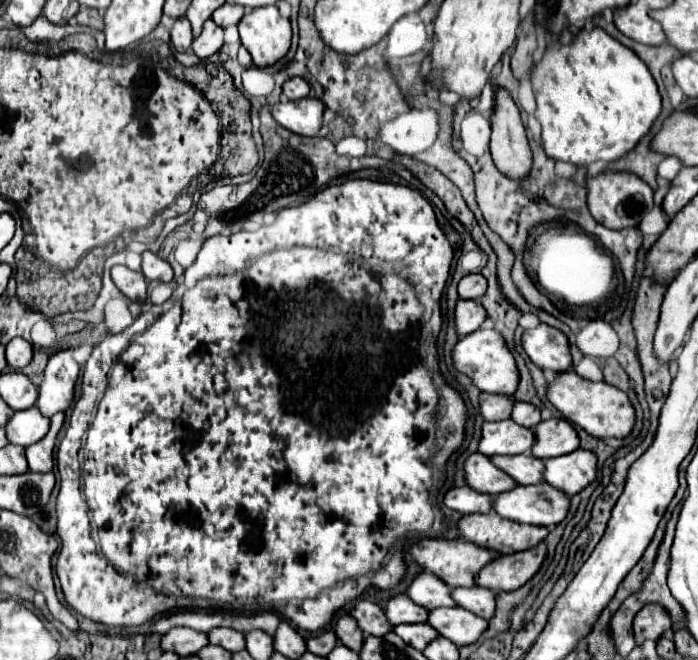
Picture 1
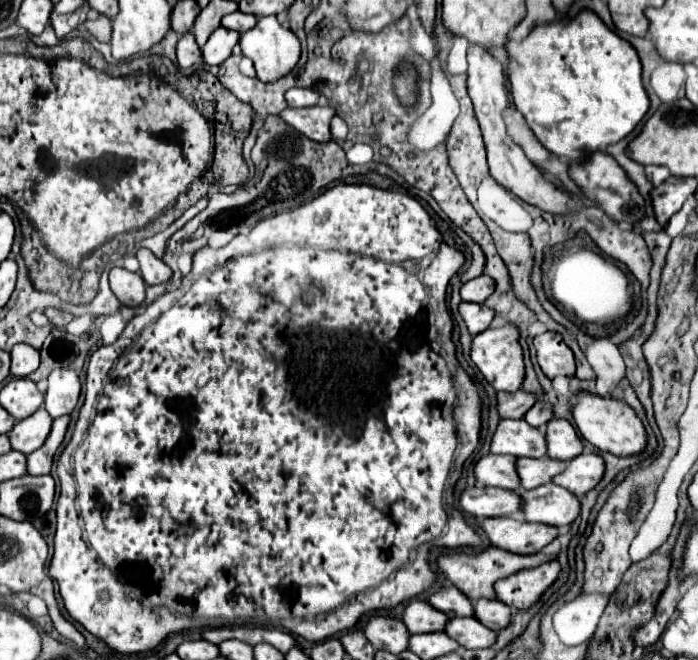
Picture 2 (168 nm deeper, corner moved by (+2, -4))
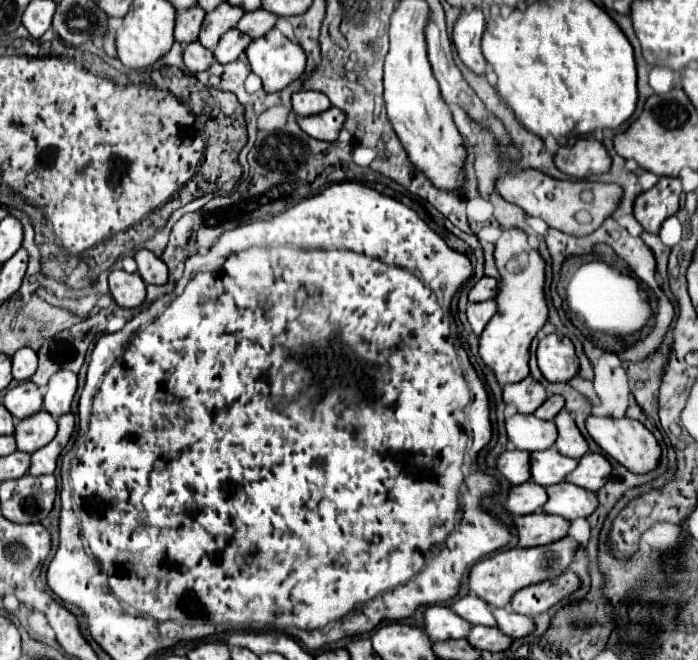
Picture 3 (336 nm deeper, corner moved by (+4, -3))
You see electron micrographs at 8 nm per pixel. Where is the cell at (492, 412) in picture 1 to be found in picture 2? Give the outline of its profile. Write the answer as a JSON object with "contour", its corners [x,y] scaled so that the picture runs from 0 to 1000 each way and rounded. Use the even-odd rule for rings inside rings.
{"contour":[[[712,594],[712,621],[718,633],[749,633],[749,627],[766,612],[766,600],[755,594]]]}

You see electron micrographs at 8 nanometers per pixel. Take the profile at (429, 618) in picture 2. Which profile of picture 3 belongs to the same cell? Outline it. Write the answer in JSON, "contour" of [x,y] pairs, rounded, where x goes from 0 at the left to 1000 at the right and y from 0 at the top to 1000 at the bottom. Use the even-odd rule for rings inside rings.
{"contour":[[[635,917],[612,920],[609,926],[609,956],[617,971],[638,971],[638,968],[666,968],[675,956],[675,944],[660,938],[655,929],[643,926]]]}

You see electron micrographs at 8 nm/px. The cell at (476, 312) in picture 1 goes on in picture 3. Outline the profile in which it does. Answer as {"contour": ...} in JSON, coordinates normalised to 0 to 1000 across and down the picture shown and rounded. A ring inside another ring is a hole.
{"contour":[[[709,453],[689,456],[689,459],[672,459],[672,465],[669,465],[669,483],[672,483],[675,498],[678,498],[681,508],[689,508],[692,505],[695,492],[709,477],[709,471],[712,471]]]}

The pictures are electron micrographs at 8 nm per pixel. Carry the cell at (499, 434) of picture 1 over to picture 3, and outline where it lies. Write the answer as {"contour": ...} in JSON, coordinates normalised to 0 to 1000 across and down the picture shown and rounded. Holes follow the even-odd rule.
{"contour":[[[735,629],[723,641],[729,671],[738,680],[778,683],[787,680],[798,665],[798,647],[792,638],[769,635],[766,629]]]}

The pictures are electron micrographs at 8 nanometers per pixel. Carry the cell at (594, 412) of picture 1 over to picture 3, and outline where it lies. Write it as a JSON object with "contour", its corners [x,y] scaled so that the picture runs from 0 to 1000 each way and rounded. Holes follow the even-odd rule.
{"contour":[[[847,629],[841,635],[841,653],[850,662],[850,668],[881,698],[887,698],[890,705],[895,705],[904,717],[910,720],[924,720],[933,717],[936,711],[941,711],[944,695],[947,695],[947,677],[941,671],[941,665],[936,662],[936,656],[918,644],[910,635],[870,635],[870,632],[855,632]]]}

